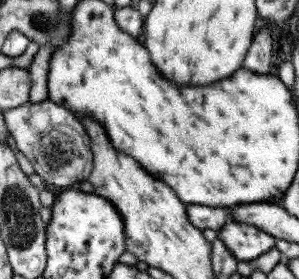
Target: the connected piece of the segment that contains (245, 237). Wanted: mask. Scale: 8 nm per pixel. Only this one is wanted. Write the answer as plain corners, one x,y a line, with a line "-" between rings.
231,221
218,229
216,238
238,262
259,257
276,242
274,237
252,225

